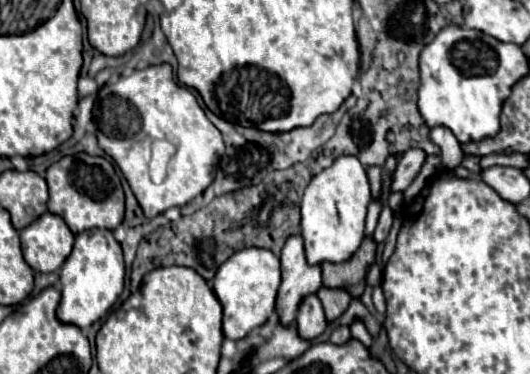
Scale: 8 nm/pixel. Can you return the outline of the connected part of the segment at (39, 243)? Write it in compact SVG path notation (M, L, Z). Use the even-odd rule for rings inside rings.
M44 213L20 231L20 241L26 263L34 271L50 273L58 271L64 259L72 253L74 235L62 217Z

